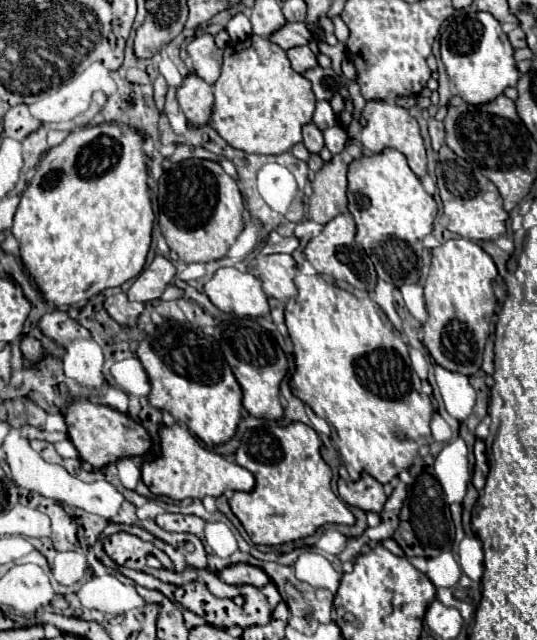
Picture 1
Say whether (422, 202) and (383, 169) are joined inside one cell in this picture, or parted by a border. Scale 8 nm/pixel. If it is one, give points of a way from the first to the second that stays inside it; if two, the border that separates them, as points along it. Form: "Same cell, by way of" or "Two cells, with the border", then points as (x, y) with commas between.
Same cell, by way of (417, 198), (400, 182)

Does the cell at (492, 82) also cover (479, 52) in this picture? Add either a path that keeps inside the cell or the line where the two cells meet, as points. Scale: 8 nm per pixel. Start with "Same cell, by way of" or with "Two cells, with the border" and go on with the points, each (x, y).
Same cell, by way of (478, 73)

